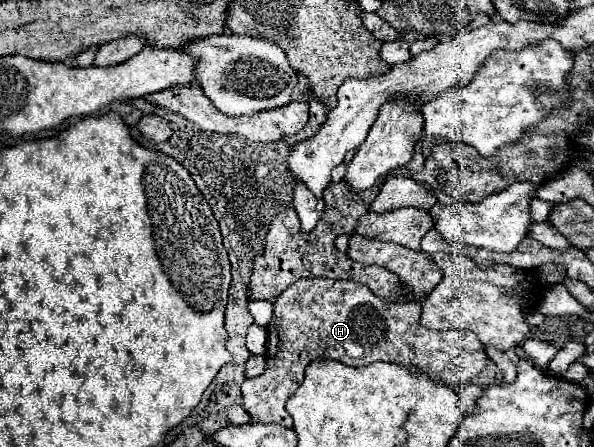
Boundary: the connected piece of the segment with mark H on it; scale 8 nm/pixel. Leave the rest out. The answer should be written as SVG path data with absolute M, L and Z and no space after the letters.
M298 280L274 300L274 316L266 326L266 370L242 382L240 396L244 410L256 422L274 422L292 428L292 418L284 404L302 384L306 366L316 358L338 360L346 366L368 366L382 360L408 370L422 370L432 380L450 386L466 386L488 362L484 344L468 330L438 332L420 326L420 308L416 302L390 304L380 300L368 286L352 280Z

